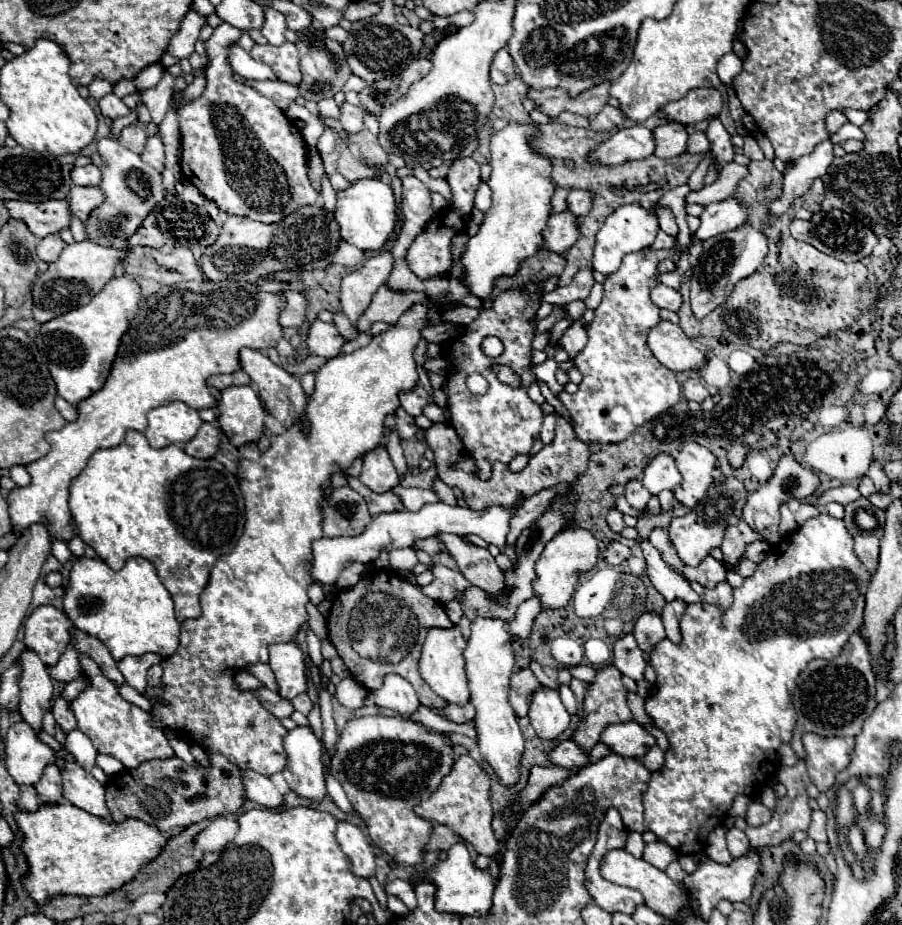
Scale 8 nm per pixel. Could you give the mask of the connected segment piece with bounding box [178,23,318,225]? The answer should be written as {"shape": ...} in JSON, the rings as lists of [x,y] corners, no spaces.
{"shape":[[[222,23],[214,29],[212,37],[204,41],[208,53],[208,63],[204,69],[206,89],[198,99],[192,99],[178,109],[182,135],[180,167],[186,179],[192,185],[196,185],[204,197],[214,201],[220,211],[270,225],[280,223],[286,215],[298,211],[300,207],[318,205],[318,191],[310,185],[308,179],[308,149],[296,123],[290,117],[286,117],[260,91],[234,79],[234,71],[228,61],[228,51],[232,45],[238,43],[240,35],[240,29]]]}

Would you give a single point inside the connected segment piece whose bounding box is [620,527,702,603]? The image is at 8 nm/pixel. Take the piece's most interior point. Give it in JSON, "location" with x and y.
{"location":[672,585]}

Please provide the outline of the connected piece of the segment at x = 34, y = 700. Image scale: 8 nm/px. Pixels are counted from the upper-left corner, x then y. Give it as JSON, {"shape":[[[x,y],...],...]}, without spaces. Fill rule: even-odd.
{"shape":[[[24,651],[20,655],[20,703],[18,713],[22,721],[26,721],[34,731],[42,729],[42,717],[52,705],[54,685],[50,675],[46,673],[46,665],[32,651]]]}

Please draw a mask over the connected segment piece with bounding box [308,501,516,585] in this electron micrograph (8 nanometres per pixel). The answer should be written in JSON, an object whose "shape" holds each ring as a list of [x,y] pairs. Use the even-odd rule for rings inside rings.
{"shape":[[[442,501],[436,503],[428,503],[424,505],[420,511],[410,513],[410,511],[392,511],[392,513],[378,513],[376,517],[372,517],[372,523],[354,537],[320,537],[316,541],[312,541],[312,561],[310,561],[310,577],[316,583],[322,585],[334,585],[336,577],[340,575],[340,571],[344,567],[348,567],[354,561],[360,563],[370,563],[374,559],[378,559],[382,549],[398,549],[398,547],[412,547],[416,541],[432,537],[440,531],[444,533],[454,533],[460,537],[466,535],[478,535],[482,537],[486,543],[496,545],[498,549],[504,549],[504,541],[506,541],[506,533],[508,533],[508,521],[510,515],[516,511],[516,507],[512,509],[502,509],[502,507],[490,507],[484,511],[472,511],[468,507],[450,507]]]}

